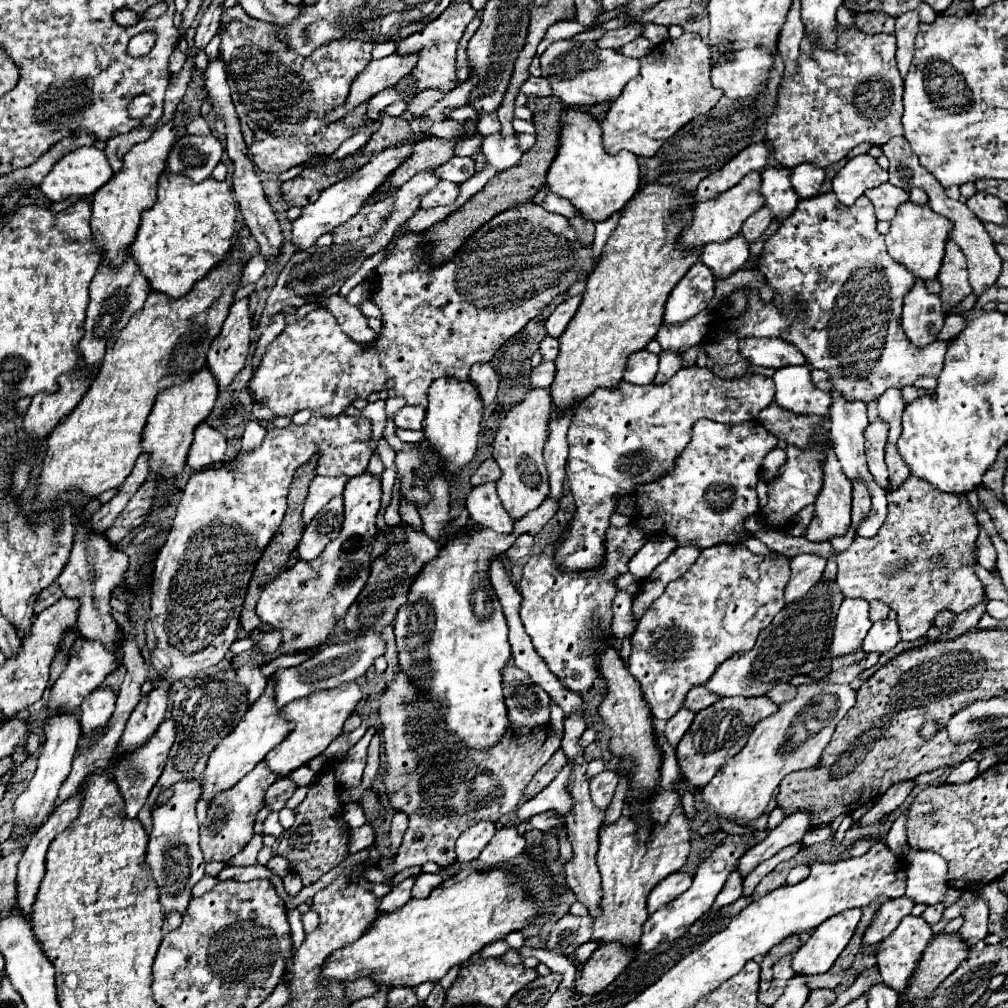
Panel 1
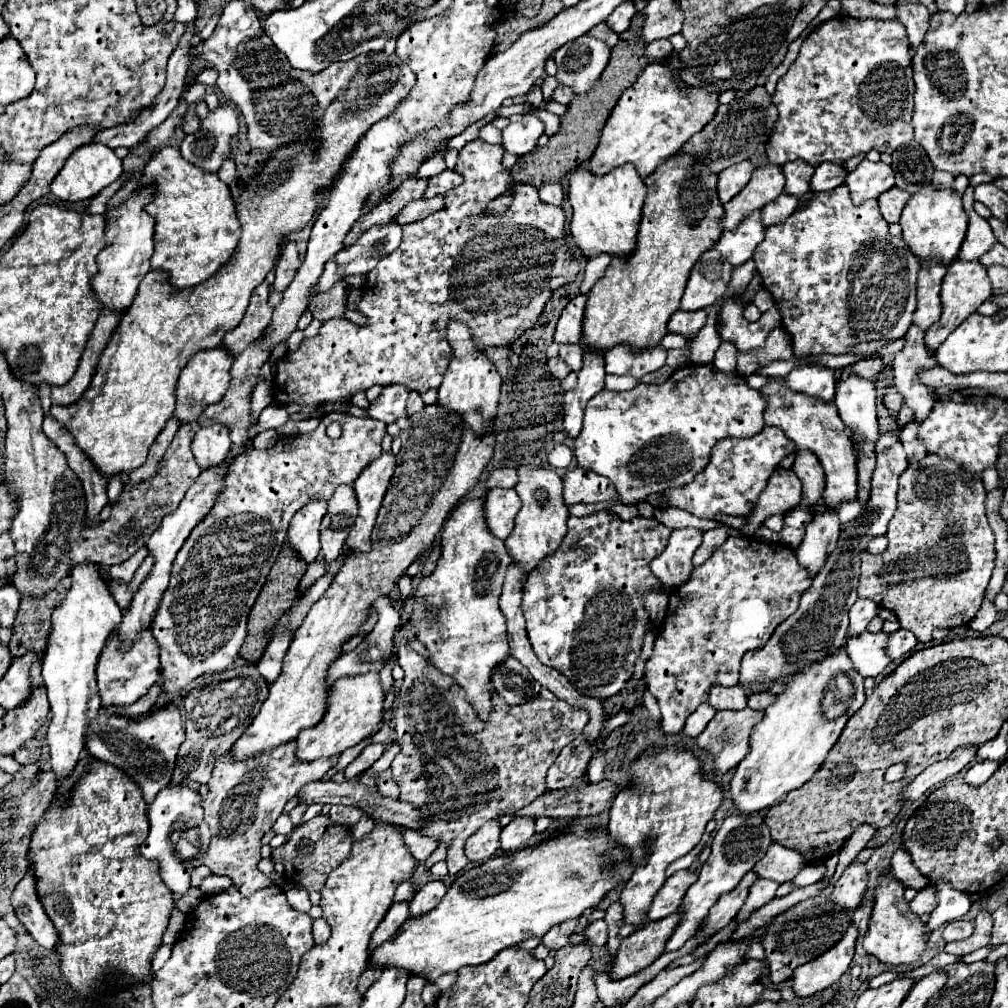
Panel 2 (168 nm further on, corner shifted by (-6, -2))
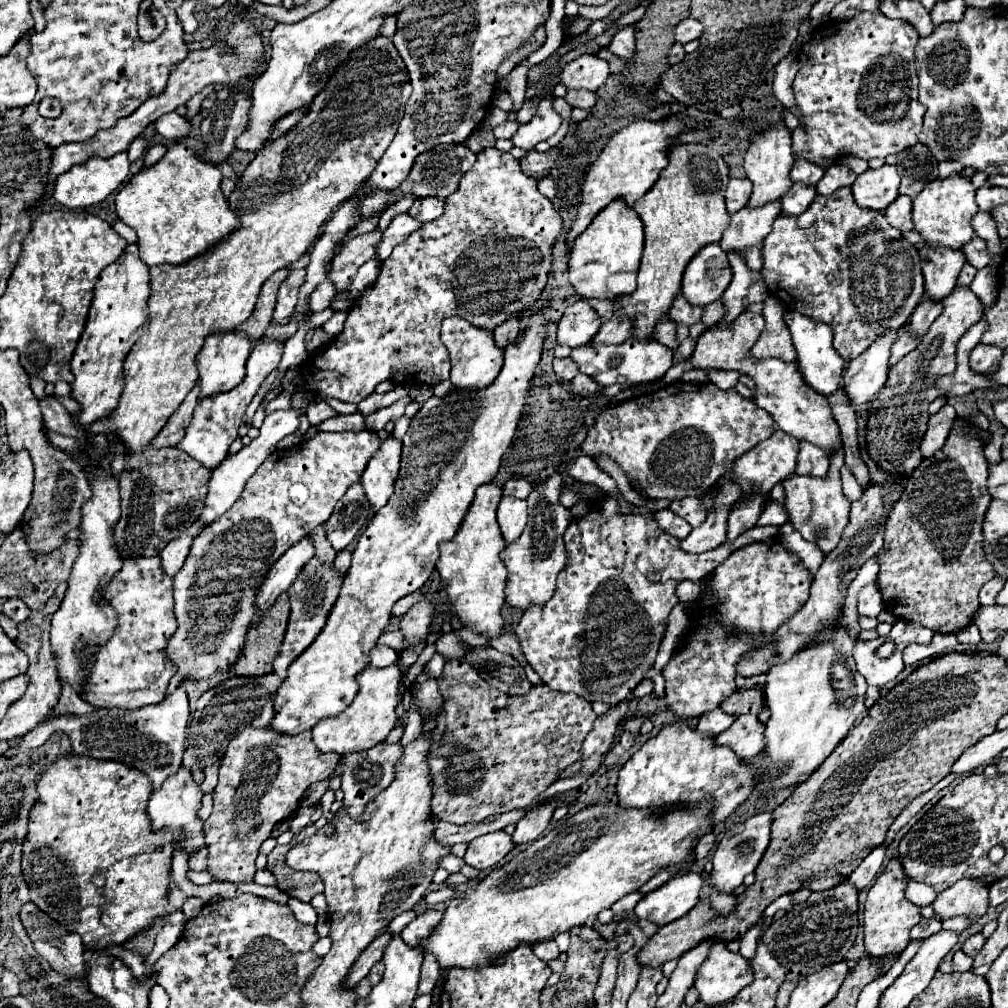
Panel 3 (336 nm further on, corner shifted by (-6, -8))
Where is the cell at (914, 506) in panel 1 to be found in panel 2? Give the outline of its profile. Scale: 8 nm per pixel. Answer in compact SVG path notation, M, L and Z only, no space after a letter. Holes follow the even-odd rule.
M928 454L924 462L916 466L908 466L900 474L898 488L898 508L888 524L888 548L882 554L862 552L860 566L860 582L858 596L874 600L880 608L892 610L900 626L914 632L918 642L930 642L932 632L936 628L954 628L968 624L976 612L980 610L984 590L992 576L994 554L994 534L986 520L984 510L986 492L982 482L972 482L972 478L964 478L952 462L944 462L944 458L936 458L936 454Z

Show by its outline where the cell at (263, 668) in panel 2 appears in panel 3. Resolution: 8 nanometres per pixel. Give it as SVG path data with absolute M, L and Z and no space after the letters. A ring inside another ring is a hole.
M310 558L304 568L300 570L298 578L292 582L292 586L288 588L288 596L290 596L290 620L288 620L288 630L284 636L284 644L274 660L274 674L278 676L286 676L288 666L292 664L292 660L296 660L296 656L300 656L314 640L316 636L322 632L328 614L340 594L344 582L344 574L340 574L334 566L324 566L320 562L320 558Z

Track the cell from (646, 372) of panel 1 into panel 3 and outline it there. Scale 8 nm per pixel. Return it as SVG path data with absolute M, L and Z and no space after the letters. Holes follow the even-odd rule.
M630 338L622 344L586 344L572 350L572 360L578 364L580 372L596 380L600 386L612 386L612 384L624 384L624 382L654 382L662 378L668 368L672 366L674 352L666 346L662 346L656 340L642 340L642 338Z

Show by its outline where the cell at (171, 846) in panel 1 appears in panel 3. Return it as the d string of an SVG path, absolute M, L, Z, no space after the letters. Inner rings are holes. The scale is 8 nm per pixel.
M178 768L174 774L170 774L164 780L164 784L158 790L152 792L152 796L148 800L148 814L152 820L152 828L154 830L168 828L174 834L174 847L184 848L188 853L192 852L196 846L204 844L204 836L202 834L198 836L203 828L203 822L196 818L200 800L202 800L202 790L194 782L192 772L186 768Z

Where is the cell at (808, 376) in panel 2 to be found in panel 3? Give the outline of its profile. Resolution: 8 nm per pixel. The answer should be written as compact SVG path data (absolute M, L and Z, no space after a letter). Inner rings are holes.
M786 312L784 316L790 332L792 332L792 340L794 340L794 348L798 352L798 366L800 372L804 376L804 380L820 394L830 396L832 392L836 392L836 388L842 382L842 368L844 368L844 360L838 356L838 352L832 346L832 326L822 324L818 320L812 320L804 314L798 312Z

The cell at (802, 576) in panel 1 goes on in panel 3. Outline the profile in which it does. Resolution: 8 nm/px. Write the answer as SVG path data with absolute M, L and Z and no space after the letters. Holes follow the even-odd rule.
M838 445L832 452L832 464L830 464L830 470L824 478L792 474L782 482L784 492L786 492L788 520L792 522L794 530L798 530L802 534L804 540L816 542L824 554L828 554L828 552L832 552L832 548L836 548L836 544L840 542L842 530L848 524L850 500L842 492L842 482L840 482L840 468L842 466L844 466L844 450L842 445Z

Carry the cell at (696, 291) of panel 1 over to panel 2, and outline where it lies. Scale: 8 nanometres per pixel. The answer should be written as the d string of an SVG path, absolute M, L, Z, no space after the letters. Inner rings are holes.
M716 250L702 254L688 278L680 310L694 312L712 306L714 300L726 292L730 274L732 266L728 266L728 262L720 262L720 254L716 254Z

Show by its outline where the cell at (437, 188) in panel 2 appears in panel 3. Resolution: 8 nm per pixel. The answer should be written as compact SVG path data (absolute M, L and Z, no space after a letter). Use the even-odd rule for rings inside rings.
M416 200L408 214L420 222L436 220L444 210L444 200Z

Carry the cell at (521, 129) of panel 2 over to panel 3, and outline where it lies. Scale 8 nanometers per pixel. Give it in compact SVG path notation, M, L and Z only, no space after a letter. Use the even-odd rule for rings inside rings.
M542 100L532 116L532 120L524 126L518 128L518 132L512 136L514 146L524 148L524 150L532 150L538 142L548 140L562 124L560 114L554 110L552 100Z

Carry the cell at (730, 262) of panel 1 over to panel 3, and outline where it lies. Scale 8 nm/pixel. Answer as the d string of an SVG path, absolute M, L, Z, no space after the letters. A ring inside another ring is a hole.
M780 200L768 202L758 208L742 208L730 216L730 224L720 240L724 252L746 252L750 246L764 242L772 222L780 216Z

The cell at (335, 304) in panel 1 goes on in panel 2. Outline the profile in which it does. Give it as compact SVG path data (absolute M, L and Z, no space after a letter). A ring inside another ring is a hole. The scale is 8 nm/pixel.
M338 282L332 290L328 290L328 294L314 296L308 308L312 316L320 322L326 322L330 318L342 318L346 312L346 294L348 294L346 282Z

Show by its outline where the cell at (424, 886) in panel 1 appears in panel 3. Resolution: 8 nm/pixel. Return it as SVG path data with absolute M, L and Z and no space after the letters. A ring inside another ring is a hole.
M426 910L416 920L412 920L412 924L408 924L408 928L402 932L402 940L410 948L420 948L422 942L436 930L440 920L442 920L440 910Z

